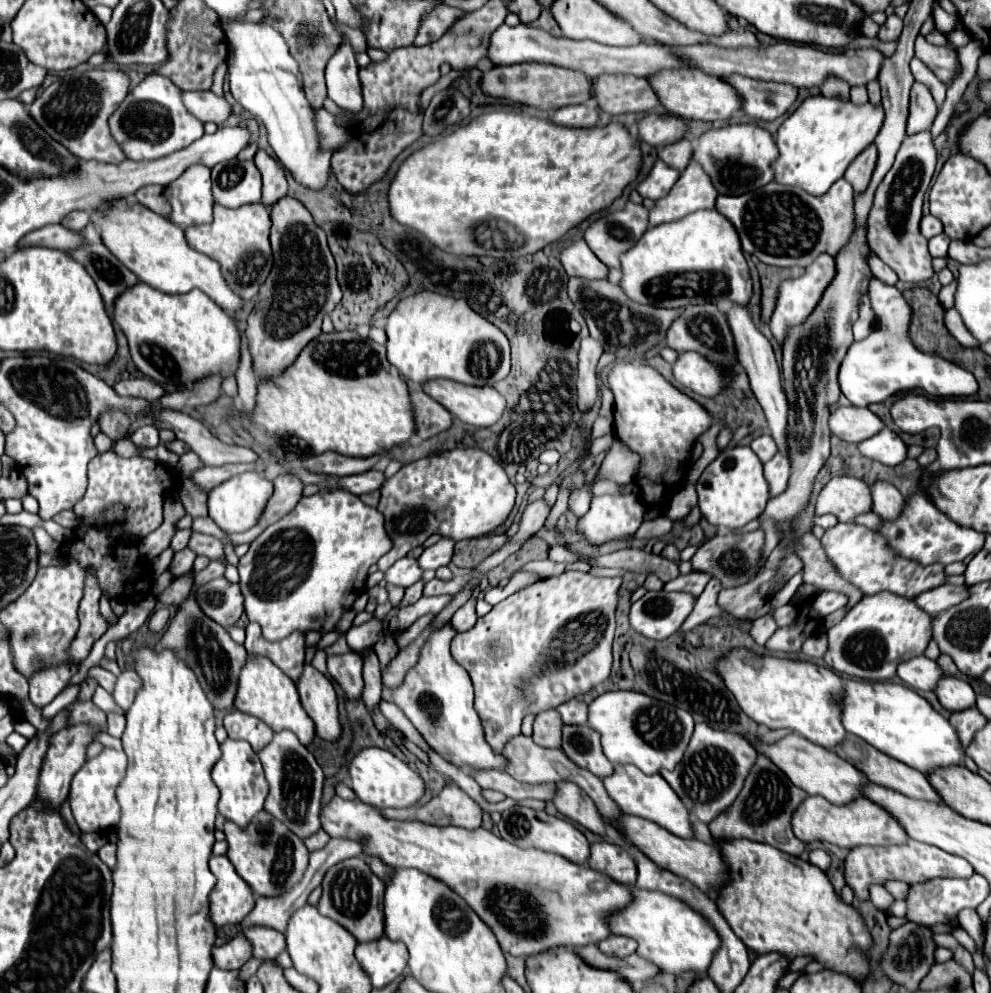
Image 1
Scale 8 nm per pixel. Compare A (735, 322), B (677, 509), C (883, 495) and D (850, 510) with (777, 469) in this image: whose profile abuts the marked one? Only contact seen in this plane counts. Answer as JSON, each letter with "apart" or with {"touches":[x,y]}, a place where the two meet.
{"A":{"touches":[783,455]},"B":"apart","C":"apart","D":"apart"}

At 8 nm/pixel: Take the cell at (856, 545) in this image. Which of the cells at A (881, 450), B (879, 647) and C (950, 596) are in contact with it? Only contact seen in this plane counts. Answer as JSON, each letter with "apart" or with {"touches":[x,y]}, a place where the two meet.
{"A":"apart","B":{"touches":[892,593]},"C":{"touches":[928,590]}}

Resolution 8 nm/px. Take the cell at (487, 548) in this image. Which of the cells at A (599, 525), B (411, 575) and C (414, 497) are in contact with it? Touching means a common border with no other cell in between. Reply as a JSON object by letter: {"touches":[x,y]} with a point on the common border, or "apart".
{"A":"apart","B":"apart","C":{"touches":[476,537]}}

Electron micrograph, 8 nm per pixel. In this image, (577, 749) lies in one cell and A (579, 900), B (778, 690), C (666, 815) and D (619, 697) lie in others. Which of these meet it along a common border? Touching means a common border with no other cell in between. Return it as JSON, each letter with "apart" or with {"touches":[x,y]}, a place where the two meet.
{"A":"apart","B":"apart","C":{"touches":[610,774]},"D":{"touches":[601,744]}}

